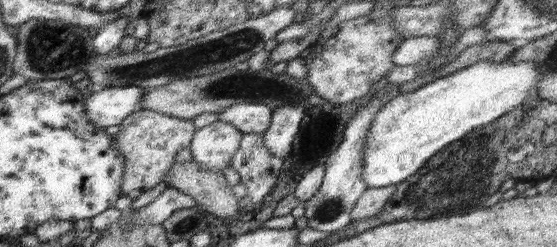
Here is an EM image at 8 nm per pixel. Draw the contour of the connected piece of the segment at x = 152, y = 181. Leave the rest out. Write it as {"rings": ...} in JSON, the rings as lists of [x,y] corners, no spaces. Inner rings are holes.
{"rings":[[[141,108],[127,116],[122,123],[122,130],[110,137],[125,157],[121,196],[135,200],[144,191],[165,181],[167,171],[175,164],[176,153],[190,146],[196,130],[193,120],[172,117],[154,110]]]}

